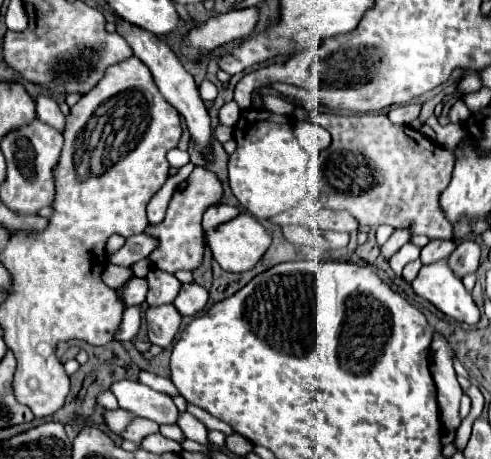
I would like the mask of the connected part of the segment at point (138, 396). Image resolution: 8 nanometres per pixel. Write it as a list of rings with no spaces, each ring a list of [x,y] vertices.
[[[119,380],[111,384],[109,390],[117,396],[119,406],[133,412],[135,416],[149,418],[157,424],[175,424],[177,422],[179,410],[167,394],[155,392],[153,388],[141,382],[133,382],[133,380]]]

